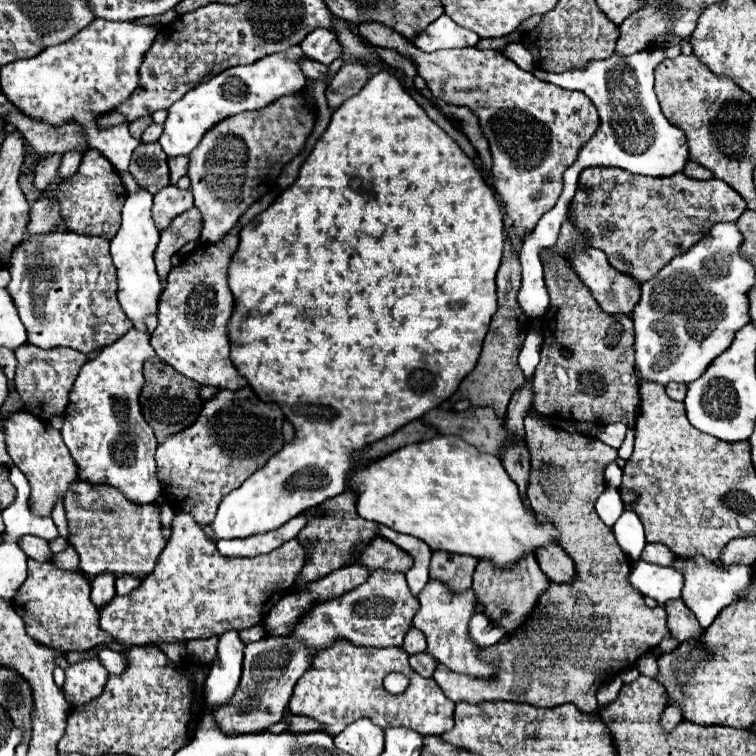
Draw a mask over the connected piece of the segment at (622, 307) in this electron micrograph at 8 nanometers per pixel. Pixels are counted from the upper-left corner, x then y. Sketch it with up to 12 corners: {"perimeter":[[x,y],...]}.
{"perimeter":[[596,248],[570,262],[606,314],[632,314],[640,284]]}

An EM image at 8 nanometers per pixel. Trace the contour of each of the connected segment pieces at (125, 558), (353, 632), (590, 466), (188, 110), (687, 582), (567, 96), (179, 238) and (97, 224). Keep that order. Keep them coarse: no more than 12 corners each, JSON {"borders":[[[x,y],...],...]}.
{"borders":[[[77,479],[64,508],[86,576],[146,578],[156,504]],[[376,570],[316,604],[292,636],[244,648],[232,702],[208,708],[224,734],[280,722],[310,648],[348,638],[402,646],[418,598]],[[524,418],[528,502],[560,530],[570,584],[540,594],[494,678],[452,702],[596,712],[668,636],[594,502],[618,450]],[[300,46],[234,66],[168,110],[160,144],[190,154],[222,118],[296,94]],[[680,558],[682,602],[706,630],[736,602],[752,568]],[[498,50],[412,58],[436,100],[478,114],[516,234],[552,210],[600,122],[582,92]],[[192,206],[160,234],[154,254],[160,282],[172,256],[198,240],[202,214]],[[94,148],[54,190],[68,230],[112,240],[128,192]]]}

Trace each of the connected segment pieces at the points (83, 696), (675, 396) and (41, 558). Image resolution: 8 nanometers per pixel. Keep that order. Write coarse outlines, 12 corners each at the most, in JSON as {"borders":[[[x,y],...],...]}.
{"borders":[[[96,656],[70,664],[62,686],[70,706],[104,692],[108,670]],[[666,384],[666,392],[672,400],[684,400],[686,384]],[[24,536],[20,548],[36,562],[52,558],[46,540]]]}

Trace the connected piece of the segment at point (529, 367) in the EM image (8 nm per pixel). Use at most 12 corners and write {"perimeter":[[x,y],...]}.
{"perimeter":[[530,330],[520,350],[526,378],[538,366],[542,334]]}

